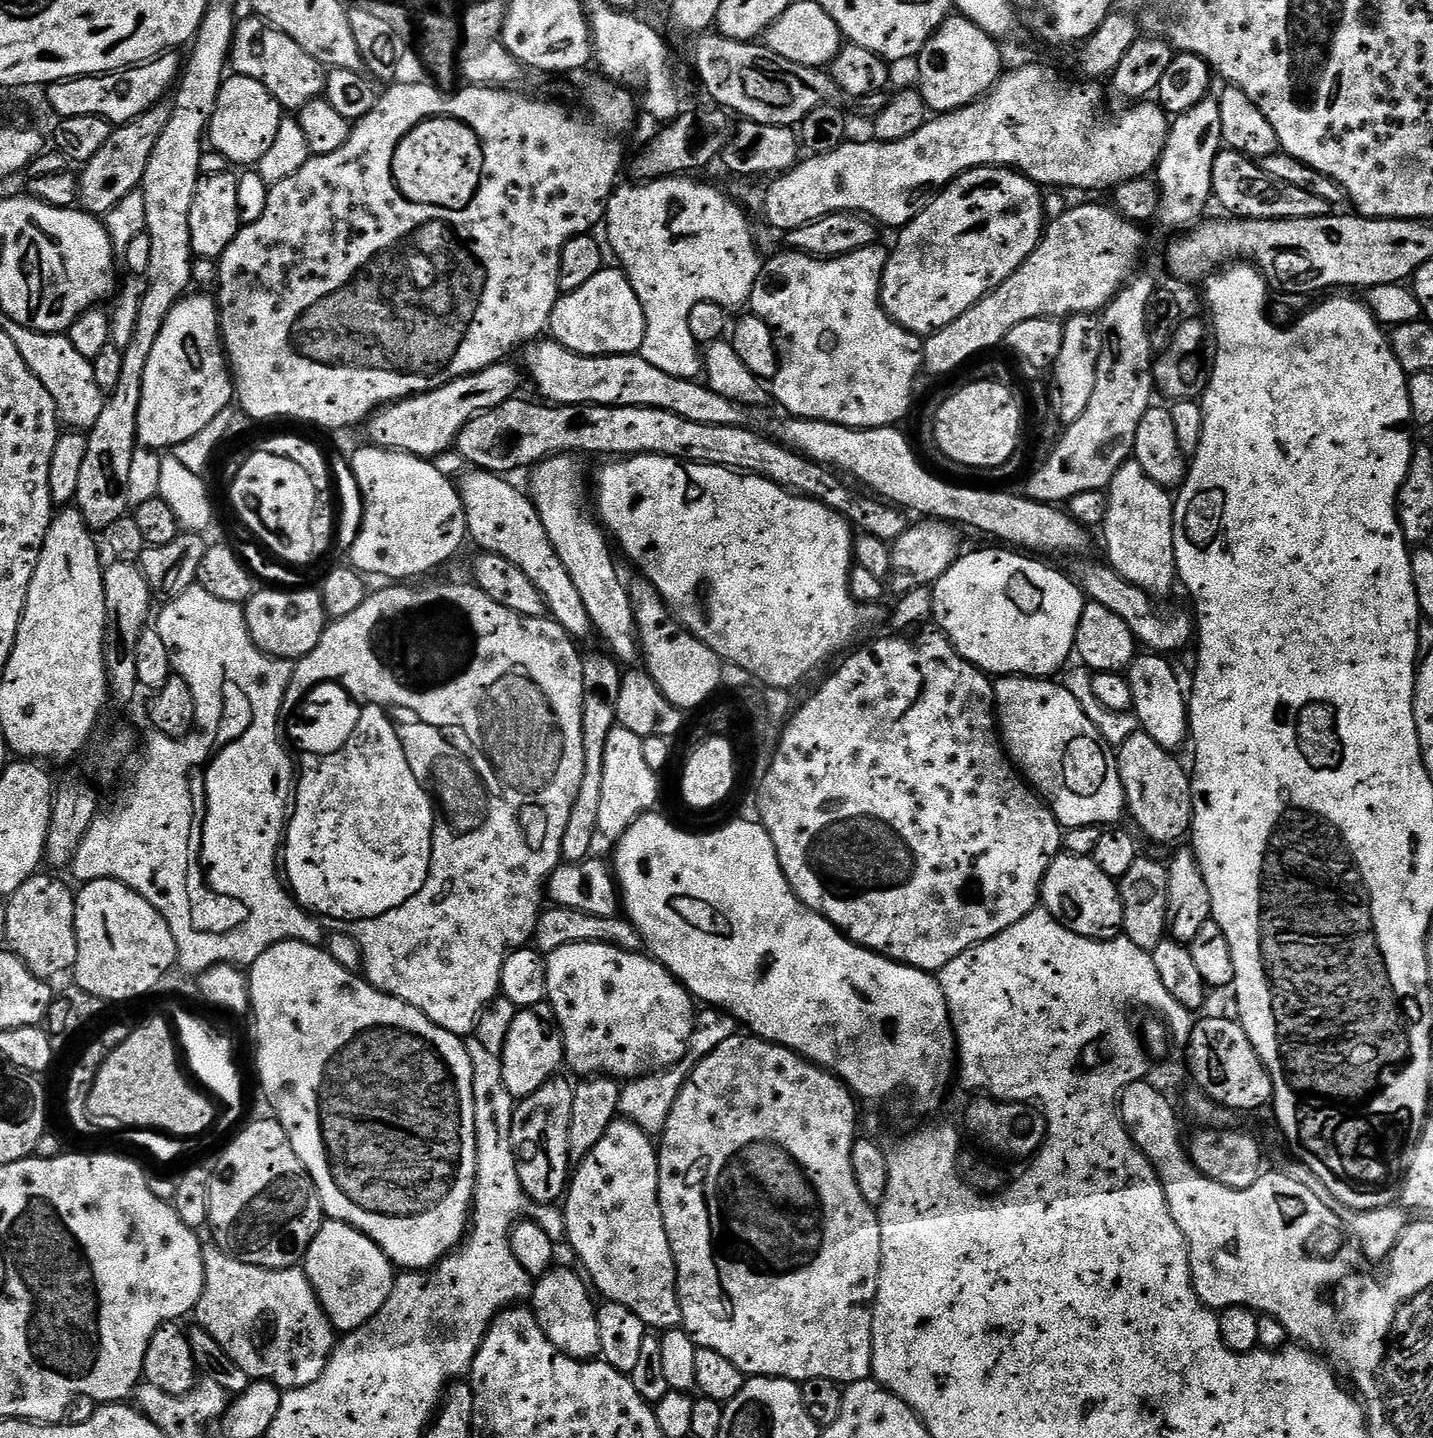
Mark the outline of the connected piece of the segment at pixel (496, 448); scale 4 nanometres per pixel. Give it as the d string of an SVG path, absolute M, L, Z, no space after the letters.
M513 398L502 402L502 406L498 406L494 410L482 413L481 416L476 416L470 422L466 422L466 426L462 426L462 430L456 436L454 445L455 451L460 451L460 456L464 460L469 460L472 463L471 467L476 470L483 470L485 472L494 472L497 474L512 474L508 472L516 472L519 468L525 470L531 469L533 466L540 463L541 460L547 460L549 456L558 456L561 454L581 454L580 452L593 452L596 456L608 456L604 458L627 458L630 456L669 456L675 460L686 460L690 464L713 464L719 468L730 468L741 474L751 474L754 476L761 476L770 482L774 482L779 488L786 488L790 492L796 493L797 496L808 496L811 500L817 500L826 505L830 510L840 513L853 529L859 530L863 535L873 536L879 540L887 540L889 542L898 539L910 526L909 521L904 521L905 513L897 508L895 504L887 503L875 495L863 494L859 496L855 492L857 489L851 483L843 484L839 480L841 477L837 475L833 469L823 465L817 464L815 460L810 460L806 456L800 455L799 452L794 452L790 448L784 447L783 444L777 442L775 439L769 438L767 440L764 436L759 436L756 432L751 432L751 427L745 426L739 428L738 426L702 426L702 422L690 422L686 418L682 418L678 414L674 414L670 410L662 410L661 408L647 408L646 406L602 406L601 404L557 404L555 406L547 402L535 402L531 404L528 400L520 400L521 398Z

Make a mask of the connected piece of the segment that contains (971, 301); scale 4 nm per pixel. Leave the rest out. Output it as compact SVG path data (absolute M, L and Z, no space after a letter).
M989 166L986 168L969 168L968 171L957 176L935 193L921 207L918 218L914 218L905 228L899 229L896 240L896 249L891 249L888 257L888 265L884 271L884 277L880 283L880 302L884 305L884 310L888 317L894 322L901 324L907 332L912 332L914 335L921 338L927 338L933 332L942 330L946 326L950 326L950 322L954 322L962 314L966 314L966 310L970 310L970 306L977 304L983 296L998 287L1002 282L1006 282L1006 278L1010 278L1010 274L1014 274L1014 270L1018 270L1018 266L1022 266L1022 262L1026 262L1026 258L1034 249L1040 245L1040 238L1044 234L1046 227L1046 219L1044 220L1044 200L1040 197L1041 189L1034 181L1029 180L1027 176L1020 172L1003 166Z

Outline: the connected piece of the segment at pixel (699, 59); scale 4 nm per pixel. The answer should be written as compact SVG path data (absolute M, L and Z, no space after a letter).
M719 32L701 33L695 40L694 64L703 88L717 107L728 112L738 112L743 119L752 120L756 124L792 128L799 125L806 114L812 113L814 109L839 101L839 88L827 71L790 62L789 59L774 54L763 43L728 39Z

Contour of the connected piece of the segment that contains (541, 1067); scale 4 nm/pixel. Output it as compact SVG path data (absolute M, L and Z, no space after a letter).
M545 1002L534 1004L531 1008L521 1008L510 1024L506 1034L504 1048L500 1054L502 1066L502 1082L506 1082L506 1090L514 1098L523 1098L534 1094L539 1087L555 1077L565 1063L564 1036L556 1023L556 1015L552 1005Z

